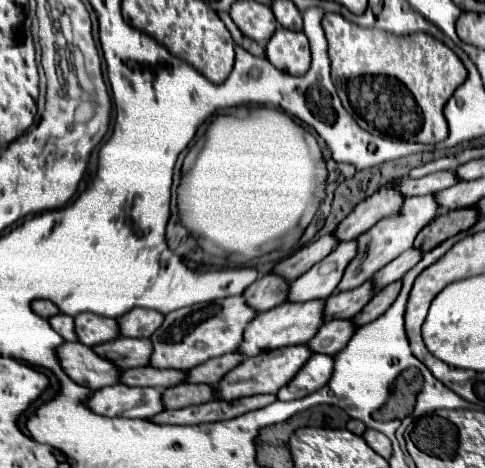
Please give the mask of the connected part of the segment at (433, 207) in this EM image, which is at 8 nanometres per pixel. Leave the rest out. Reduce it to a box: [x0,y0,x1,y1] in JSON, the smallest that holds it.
[339,194,439,290]

